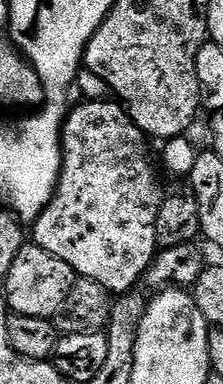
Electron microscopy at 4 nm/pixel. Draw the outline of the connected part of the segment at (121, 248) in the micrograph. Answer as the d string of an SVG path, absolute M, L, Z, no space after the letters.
M109 100L110 102L86 102L83 106L78 106L69 111L66 115L66 123L62 126L62 171L58 177L58 186L54 190L54 199L44 208L42 213L34 223L34 238L33 245L44 248L44 252L52 252L52 256L57 256L58 259L64 260L64 264L68 264L68 268L74 270L78 278L87 278L88 280L96 280L96 284L100 284L106 290L109 290L111 295L121 296L131 293L135 289L137 282L143 281L144 275L150 266L154 263L156 255L159 253L159 246L156 240L156 220L160 214L164 192L162 186L158 183L158 174L154 171L154 166L150 163L150 154L146 151L148 139L142 133L141 128L130 119L125 106L117 101Z

